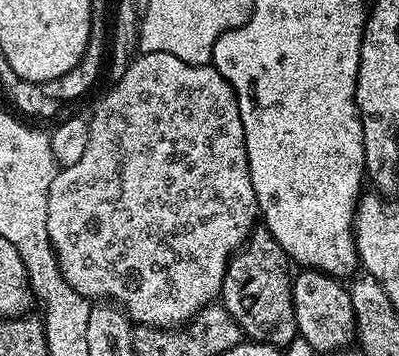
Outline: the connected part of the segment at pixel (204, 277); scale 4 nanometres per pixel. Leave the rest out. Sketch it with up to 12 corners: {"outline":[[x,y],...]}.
{"outline":[[136,55],[49,187],[61,274],[136,325],[257,227],[211,64]]}

